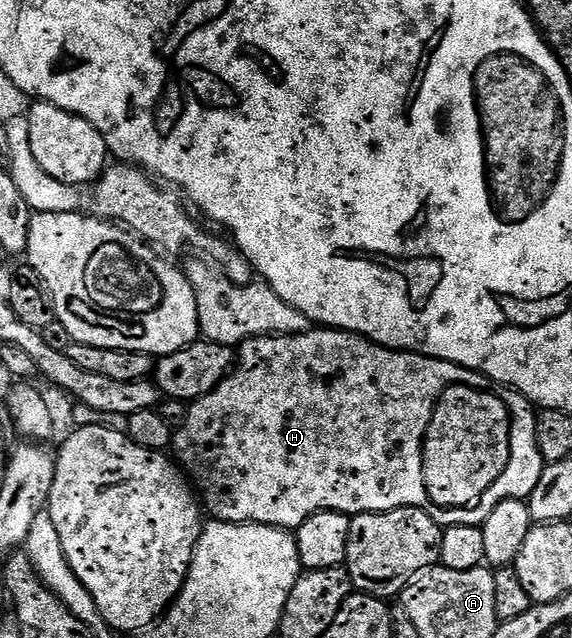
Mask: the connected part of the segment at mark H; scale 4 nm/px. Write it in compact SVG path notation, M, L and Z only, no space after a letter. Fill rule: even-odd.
M318 326L313 330L256 336L252 340L243 340L236 352L236 367L233 371L210 393L193 401L189 405L190 413L187 414L186 421L179 428L177 425L172 436L173 455L192 481L193 487L200 493L205 511L209 515L211 512L215 521L236 525L270 525L274 528L296 530L317 512L341 512L353 518L361 512L387 512L399 508L400 502L396 498L394 488L388 488L388 476L378 476L378 470L380 466L386 466L392 460L392 444L400 444L392 442L394 436L412 436L412 432L428 430L430 415L434 412L434 405L441 392L448 387L448 380L438 376L430 384L428 377L417 372L417 368L431 367L429 356L422 356L418 352L404 352L397 348L385 348L356 332L344 332L327 326Z

